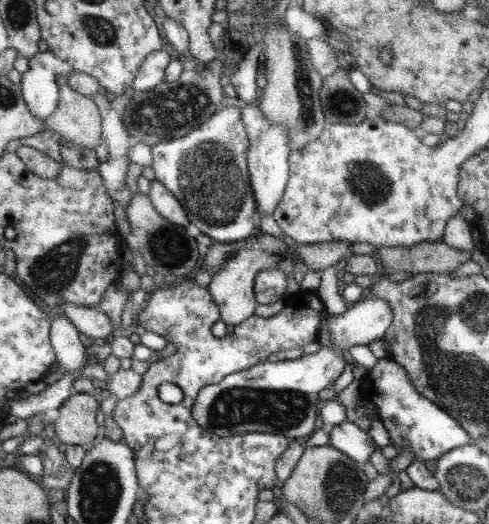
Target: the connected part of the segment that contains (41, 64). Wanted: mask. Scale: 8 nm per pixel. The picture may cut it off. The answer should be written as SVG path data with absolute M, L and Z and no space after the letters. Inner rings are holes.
M49 51L39 52L36 56L30 58L28 70L21 74L20 85L23 99L34 118L46 122L54 114L54 110L58 108L59 99L59 86L56 82L56 77L58 75L71 74L72 71L74 70L71 64L54 57L54 54Z

